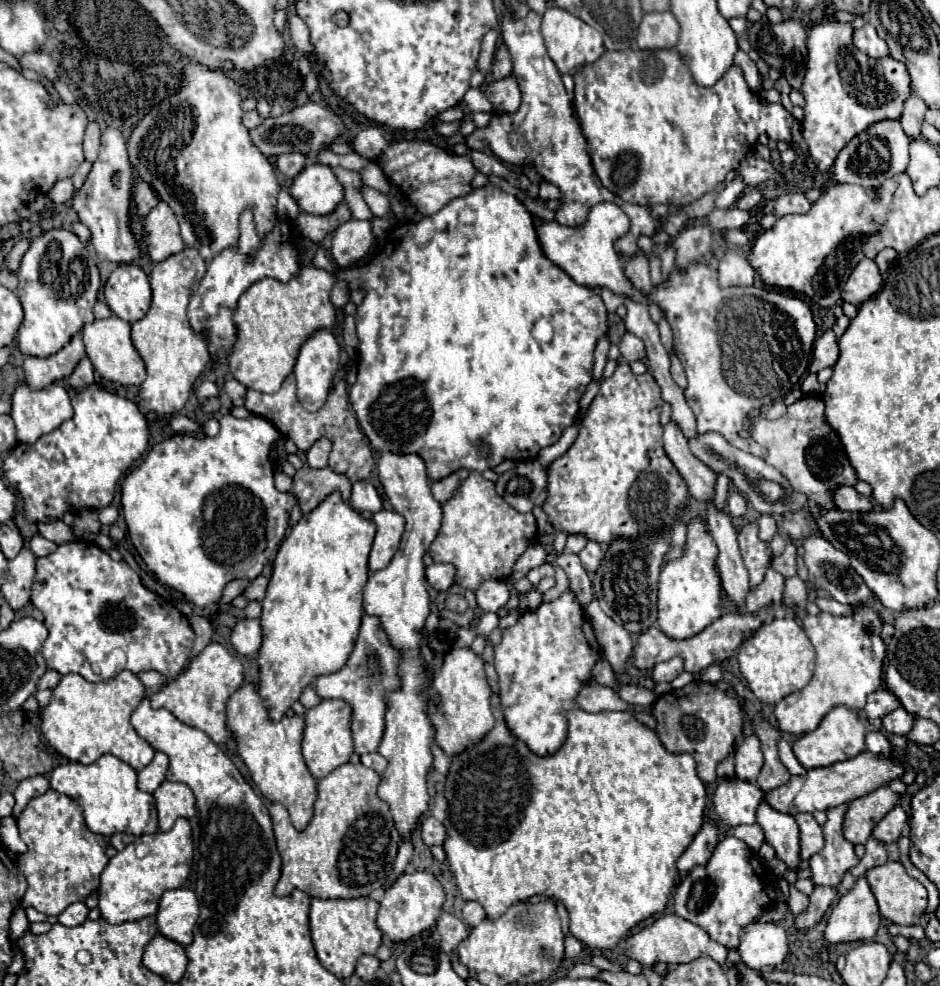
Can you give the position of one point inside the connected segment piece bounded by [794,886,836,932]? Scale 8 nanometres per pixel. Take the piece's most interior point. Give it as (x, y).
(821, 898)

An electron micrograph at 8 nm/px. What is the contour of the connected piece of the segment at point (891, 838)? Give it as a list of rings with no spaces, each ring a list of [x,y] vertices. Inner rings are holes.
[[[898,804],[896,808],[892,808],[892,810],[876,824],[872,836],[874,836],[876,840],[884,842],[884,844],[892,844],[892,842],[896,842],[896,840],[902,836],[904,828],[906,828],[906,822],[908,822],[908,816],[906,816],[906,812],[902,810],[902,806]]]

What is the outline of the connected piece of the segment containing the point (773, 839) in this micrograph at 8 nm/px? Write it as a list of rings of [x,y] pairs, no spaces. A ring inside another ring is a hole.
[[[766,800],[758,808],[758,824],[766,834],[766,842],[770,842],[786,862],[788,868],[798,868],[800,864],[800,846],[798,846],[798,824],[794,816],[782,814],[774,810]]]

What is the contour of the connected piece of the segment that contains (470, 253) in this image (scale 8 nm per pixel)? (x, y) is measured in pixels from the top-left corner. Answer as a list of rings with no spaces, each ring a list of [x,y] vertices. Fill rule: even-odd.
[[[488,184],[484,188],[476,188],[468,196],[454,198],[452,202],[448,202],[434,216],[422,218],[416,224],[408,224],[408,226],[404,226],[404,230],[396,230],[392,234],[390,246],[382,254],[372,258],[366,266],[338,270],[336,276],[344,278],[348,282],[350,290],[358,290],[358,288],[366,290],[366,298],[356,310],[356,331],[358,340],[360,340],[360,366],[358,366],[358,378],[356,378],[354,386],[350,388],[350,402],[356,410],[360,428],[368,436],[374,450],[392,452],[392,454],[418,454],[428,468],[428,478],[432,482],[436,482],[436,480],[450,476],[452,472],[456,472],[460,468],[484,472],[488,468],[498,466],[502,460],[520,460],[520,462],[534,460],[542,448],[556,444],[560,440],[564,428],[576,420],[576,414],[580,408],[578,402],[580,402],[582,394],[586,392],[586,386],[592,380],[594,348],[596,348],[598,340],[608,330],[604,302],[596,290],[582,286],[582,284],[576,284],[570,276],[566,276],[564,270],[560,270],[556,264],[552,264],[544,256],[544,252],[540,250],[540,244],[538,244],[532,214],[526,210],[526,206],[516,196],[502,192],[494,184]],[[444,296],[456,296],[454,306],[444,304]],[[438,306],[452,306],[452,308],[444,308],[444,312],[448,312],[450,316],[452,314],[460,316],[460,324],[466,322],[468,326],[454,328],[454,320],[452,320],[452,326],[450,326],[450,320],[448,320],[448,324],[446,322],[440,324],[438,322]],[[538,318],[546,318],[554,326],[554,340],[548,344],[540,344],[532,338],[532,326]],[[474,322],[476,322],[476,330],[472,330],[472,336],[468,336],[468,328],[470,326],[474,328]]]

